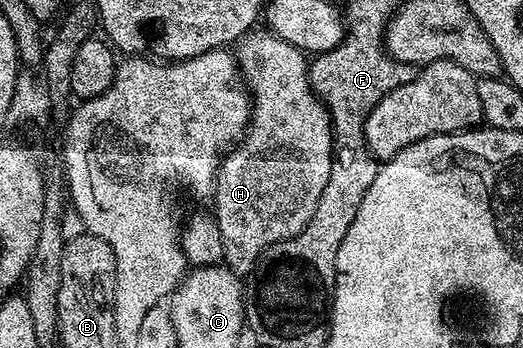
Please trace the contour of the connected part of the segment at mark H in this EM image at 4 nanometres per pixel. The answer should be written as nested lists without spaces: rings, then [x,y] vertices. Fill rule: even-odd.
[[[270,30],[259,31],[248,32],[237,44],[239,71],[249,85],[253,101],[249,131],[220,159],[213,193],[213,215],[221,230],[223,260],[240,274],[250,273],[259,255],[269,246],[305,230],[309,218],[313,218],[313,210],[317,210],[317,202],[321,202],[321,190],[329,182],[333,159],[331,116],[311,88],[308,57],[303,49],[277,38]]]

